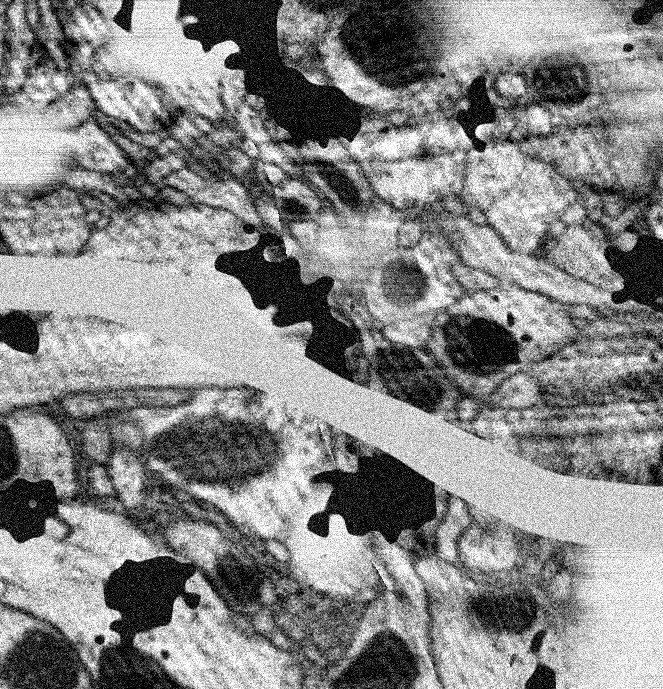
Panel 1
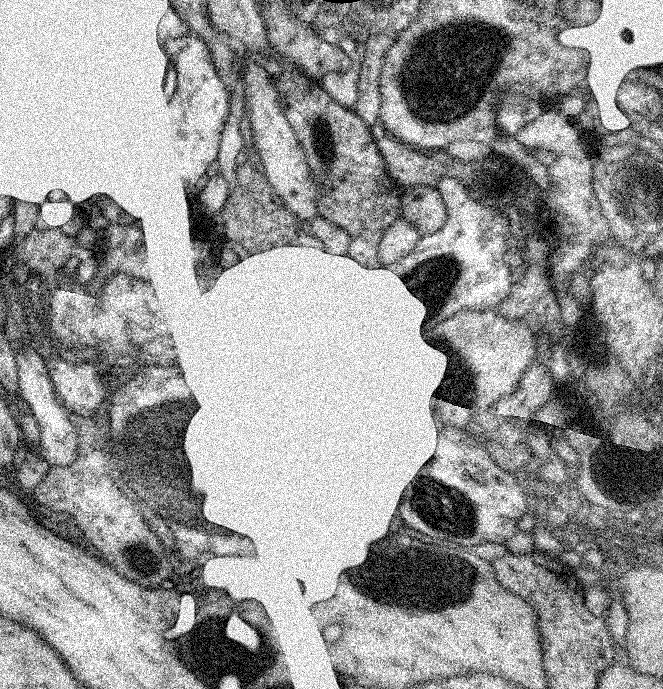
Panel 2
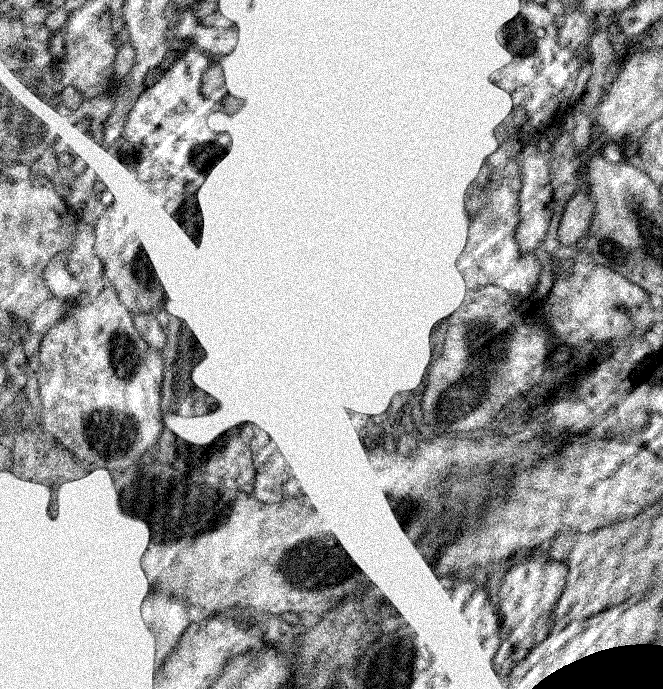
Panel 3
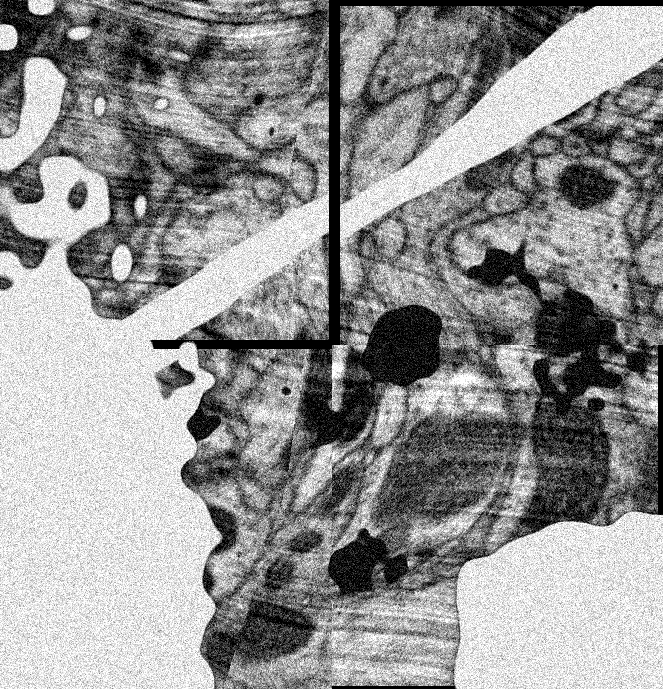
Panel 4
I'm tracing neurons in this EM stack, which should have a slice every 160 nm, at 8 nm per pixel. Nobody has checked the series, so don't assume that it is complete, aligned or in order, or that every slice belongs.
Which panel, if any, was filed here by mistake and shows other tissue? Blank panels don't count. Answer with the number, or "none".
none

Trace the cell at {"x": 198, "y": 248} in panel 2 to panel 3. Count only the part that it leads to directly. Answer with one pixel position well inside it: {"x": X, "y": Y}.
{"x": 483, "y": 254}

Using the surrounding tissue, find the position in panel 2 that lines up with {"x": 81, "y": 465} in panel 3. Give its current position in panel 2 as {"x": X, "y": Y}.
{"x": 494, "y": 547}

